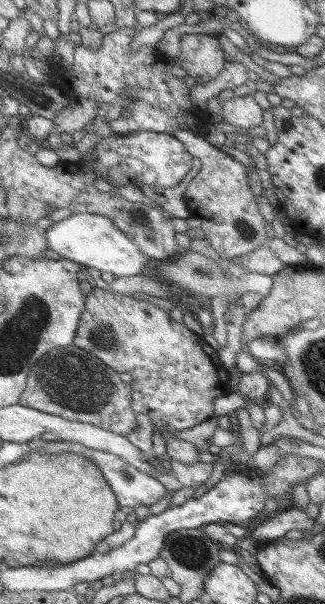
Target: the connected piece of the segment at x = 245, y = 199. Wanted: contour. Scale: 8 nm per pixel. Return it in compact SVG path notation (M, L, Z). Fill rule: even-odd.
M177 130L177 138L192 158L201 161L201 170L185 190L186 208L190 217L202 221L200 229L205 239L222 259L236 258L268 243L266 220L261 216L258 201L247 178L247 170L241 162L235 162L229 154L211 145L187 130Z

